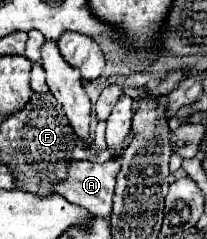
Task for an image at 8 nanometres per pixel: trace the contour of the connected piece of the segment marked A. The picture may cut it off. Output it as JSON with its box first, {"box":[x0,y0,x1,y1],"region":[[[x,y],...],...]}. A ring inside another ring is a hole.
{"box":[53,160,117,218],"region":[[[71,160],[67,166],[67,178],[57,182],[53,186],[53,192],[61,194],[77,206],[87,208],[99,218],[109,218],[117,172],[117,160],[109,160],[103,164]]]}

